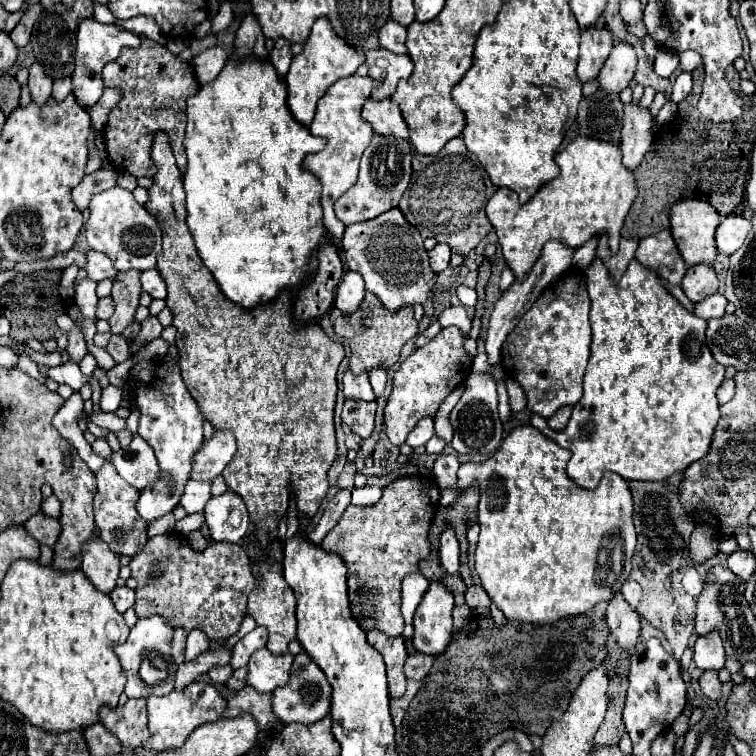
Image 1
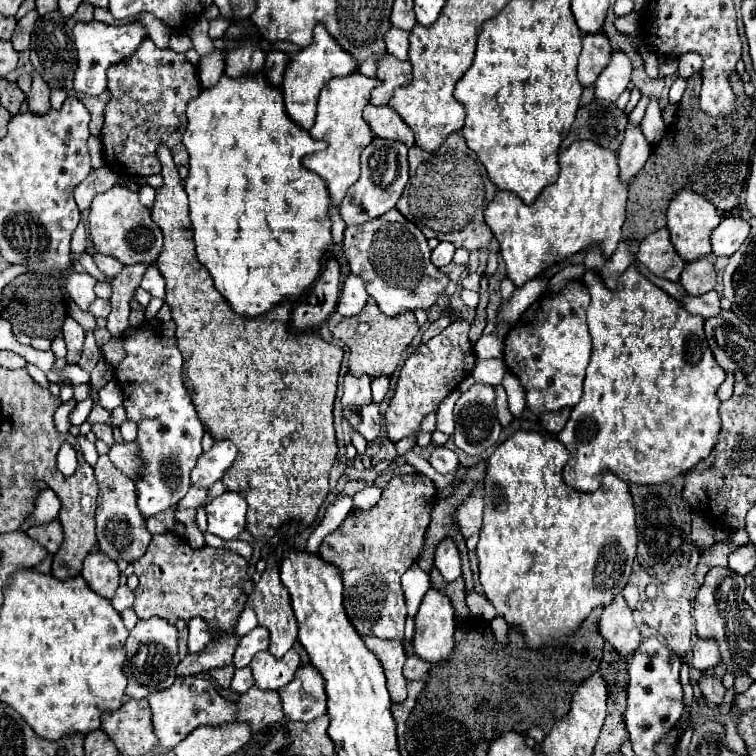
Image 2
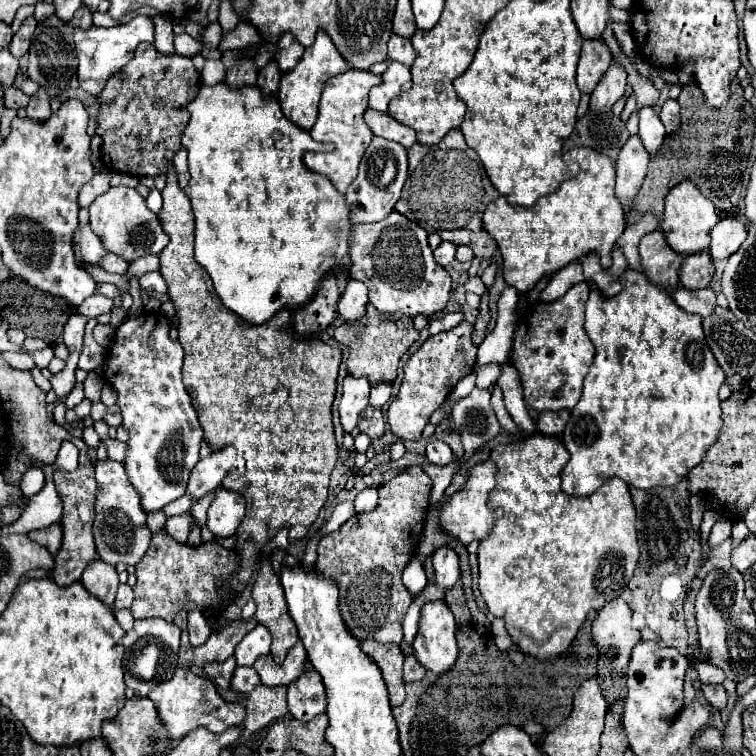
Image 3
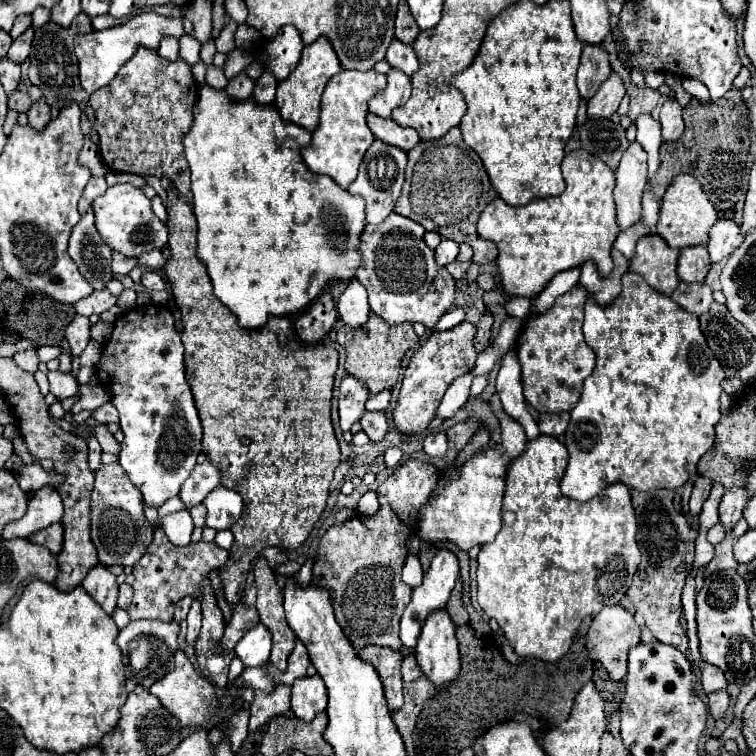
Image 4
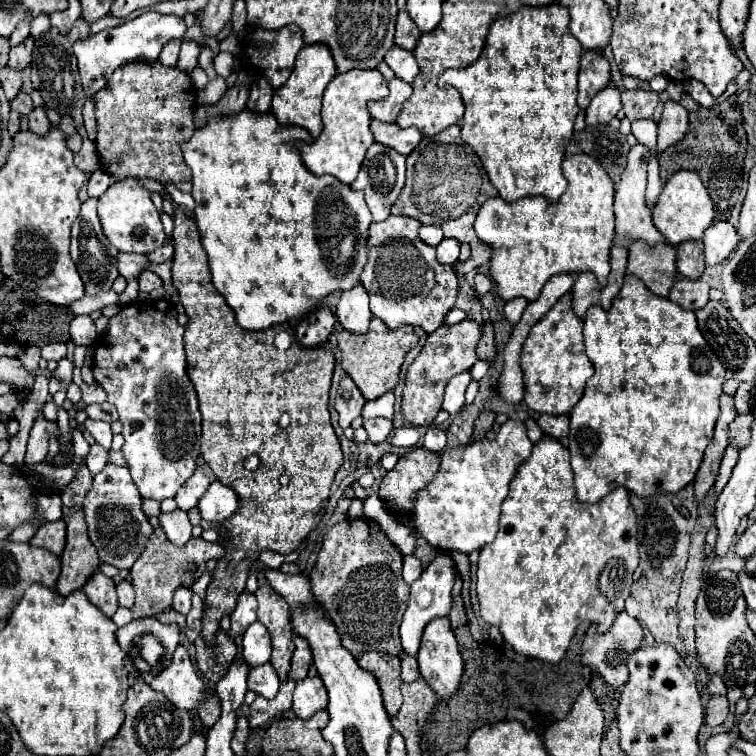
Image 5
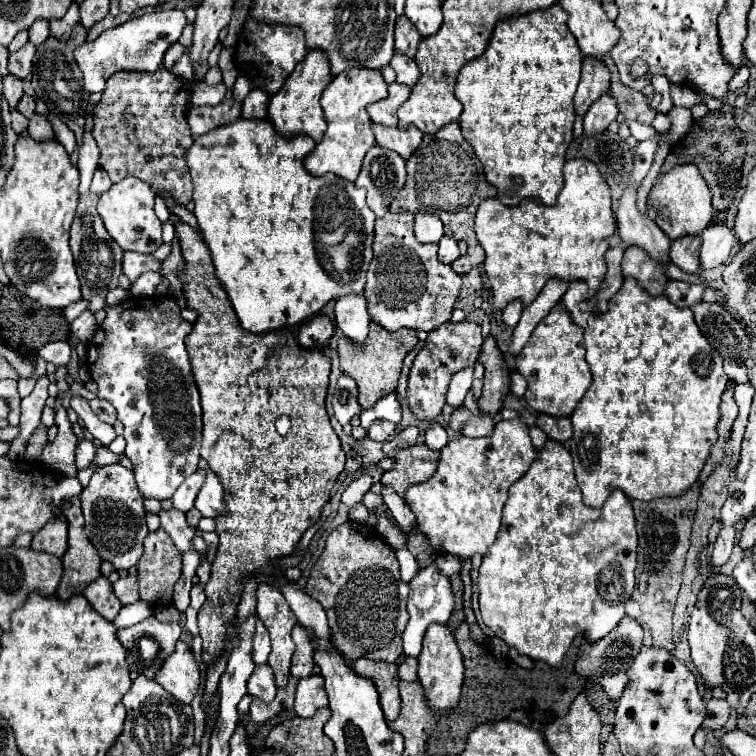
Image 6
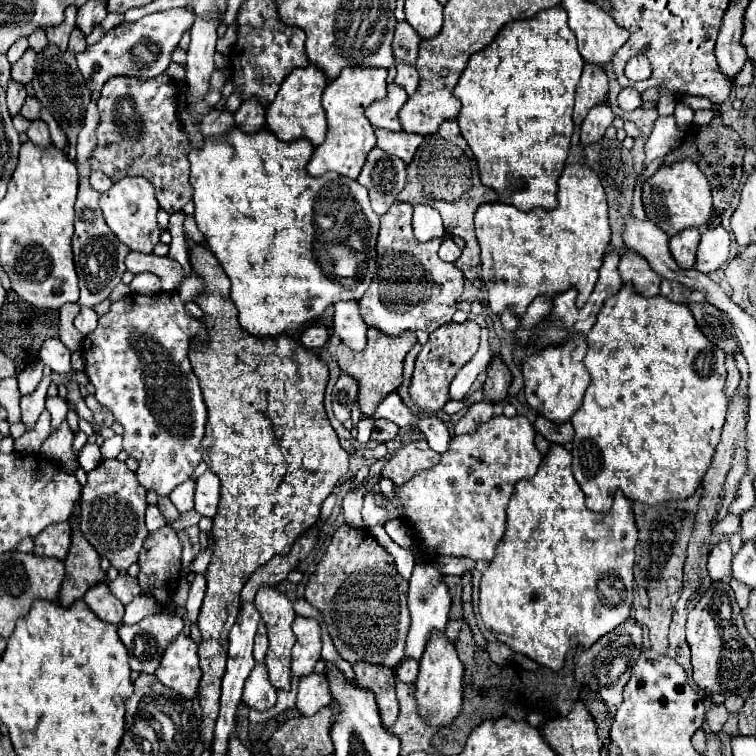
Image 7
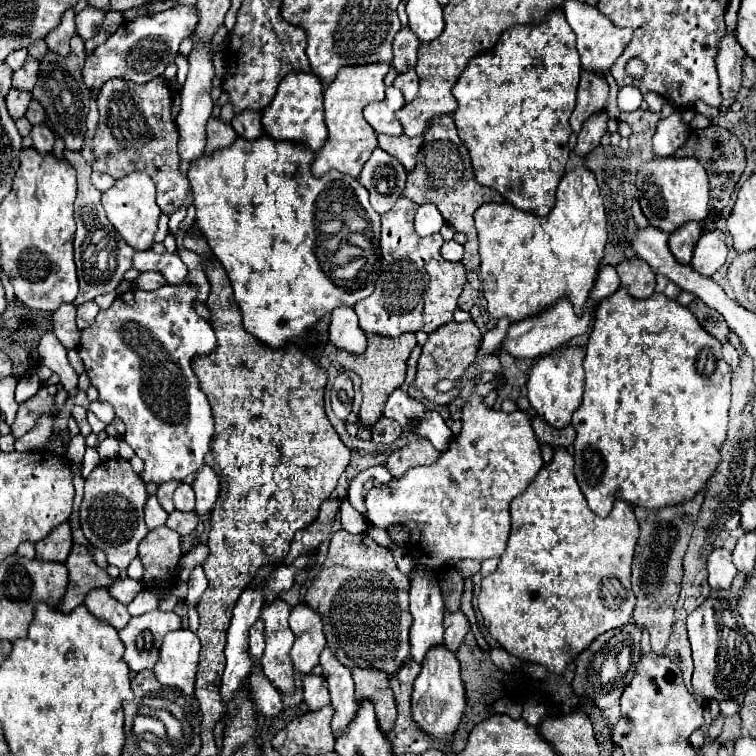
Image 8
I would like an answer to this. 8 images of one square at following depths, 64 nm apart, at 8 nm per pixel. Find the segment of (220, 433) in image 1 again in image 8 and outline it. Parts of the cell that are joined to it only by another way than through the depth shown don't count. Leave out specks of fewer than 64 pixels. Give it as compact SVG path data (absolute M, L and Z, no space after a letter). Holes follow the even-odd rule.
M180 484L174 492L174 506L180 512L192 512L194 510L194 492L190 484Z

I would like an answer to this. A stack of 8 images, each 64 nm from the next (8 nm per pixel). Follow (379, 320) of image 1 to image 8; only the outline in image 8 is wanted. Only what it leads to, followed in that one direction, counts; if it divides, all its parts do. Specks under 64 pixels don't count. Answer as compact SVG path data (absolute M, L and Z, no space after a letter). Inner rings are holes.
M406 332L400 338L384 338L378 334L370 334L368 336L368 348L364 354L350 354L346 350L336 352L338 364L342 368L352 368L352 372L358 374L362 380L360 422L364 426L372 426L382 416L382 408L384 408L390 392L394 392L404 382L406 360L408 360L414 346L416 346L416 336L412 332Z

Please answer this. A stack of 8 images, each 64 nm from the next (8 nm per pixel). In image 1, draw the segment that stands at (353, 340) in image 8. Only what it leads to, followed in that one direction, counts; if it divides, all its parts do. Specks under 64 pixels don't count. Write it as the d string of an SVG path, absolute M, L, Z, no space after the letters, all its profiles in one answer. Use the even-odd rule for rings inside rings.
M348 270L348 272L344 272L344 276L340 280L340 286L336 290L334 306L342 312L354 312L360 306L360 302L364 298L364 292L366 292L366 288L364 288L362 276L358 272Z

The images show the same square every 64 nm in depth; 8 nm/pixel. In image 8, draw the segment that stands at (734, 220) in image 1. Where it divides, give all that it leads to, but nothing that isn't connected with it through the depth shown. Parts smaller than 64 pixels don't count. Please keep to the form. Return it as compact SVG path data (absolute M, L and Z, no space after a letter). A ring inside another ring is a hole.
M718 228L704 232L692 256L692 268L704 276L712 276L726 262L726 256L726 234Z

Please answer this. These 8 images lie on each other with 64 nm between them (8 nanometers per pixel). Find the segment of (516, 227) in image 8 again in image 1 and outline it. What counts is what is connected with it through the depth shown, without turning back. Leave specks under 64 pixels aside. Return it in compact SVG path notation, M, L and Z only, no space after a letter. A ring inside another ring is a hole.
M576 136L556 154L556 164L560 174L546 182L532 200L520 204L516 192L498 188L486 204L486 214L498 234L504 260L516 276L524 276L524 272L532 268L542 246L552 238L568 242L570 248L578 248L592 236L606 232L610 238L610 252L614 254L618 250L622 222L638 196L634 172L622 164L622 150L618 144Z

